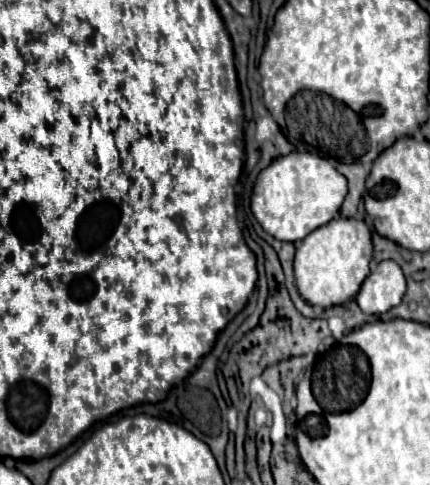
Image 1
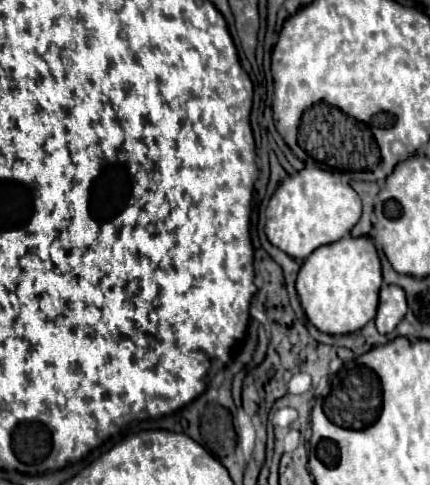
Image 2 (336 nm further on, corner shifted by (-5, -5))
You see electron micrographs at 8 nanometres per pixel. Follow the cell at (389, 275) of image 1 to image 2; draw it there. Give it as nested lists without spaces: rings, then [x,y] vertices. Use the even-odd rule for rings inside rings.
[[[382,285],[380,305],[376,313],[376,327],[382,335],[388,335],[406,315],[406,295],[398,285]]]

